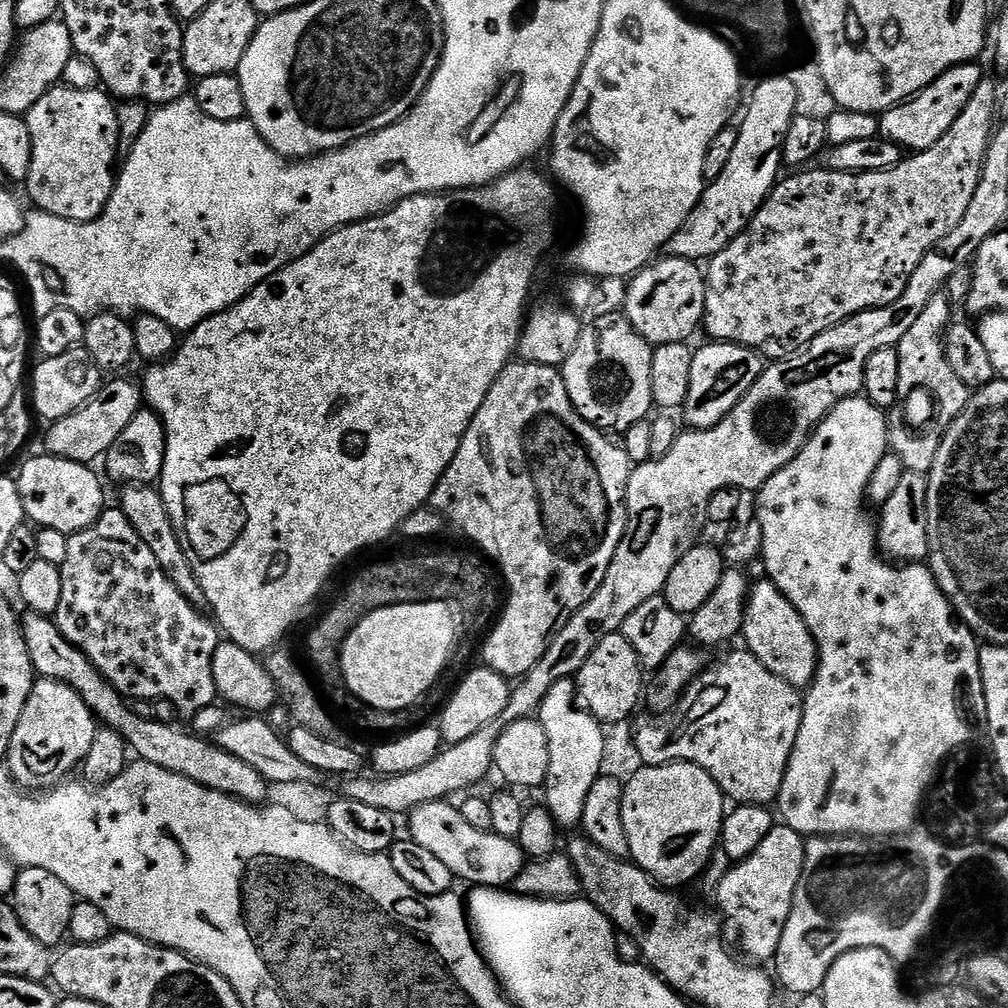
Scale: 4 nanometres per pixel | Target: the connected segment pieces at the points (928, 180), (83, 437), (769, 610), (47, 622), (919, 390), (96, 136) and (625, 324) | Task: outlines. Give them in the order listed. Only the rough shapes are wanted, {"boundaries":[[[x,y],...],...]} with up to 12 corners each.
{"boundaries":[[[985,78],[932,148],[781,179],[706,264],[712,342],[787,360],[962,222]],[[112,378],[47,425],[53,456],[95,465],[134,414],[142,388]],[[771,580],[753,583],[747,651],[807,690],[820,655],[810,626]],[[55,619],[22,627],[33,673],[74,689],[139,759],[253,806],[270,785],[203,735],[138,715]],[[947,295],[902,334],[891,451],[928,473],[970,390],[946,362]],[[55,86],[27,112],[28,196],[84,224],[118,168],[117,105]],[[627,316],[580,329],[570,402],[605,433],[653,411],[653,345]]]}

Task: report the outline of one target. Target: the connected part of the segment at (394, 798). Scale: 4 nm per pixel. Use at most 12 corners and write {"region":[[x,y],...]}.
{"region":[[493,737],[448,744],[401,776],[345,779],[343,799],[393,814],[452,798],[493,771]]}

